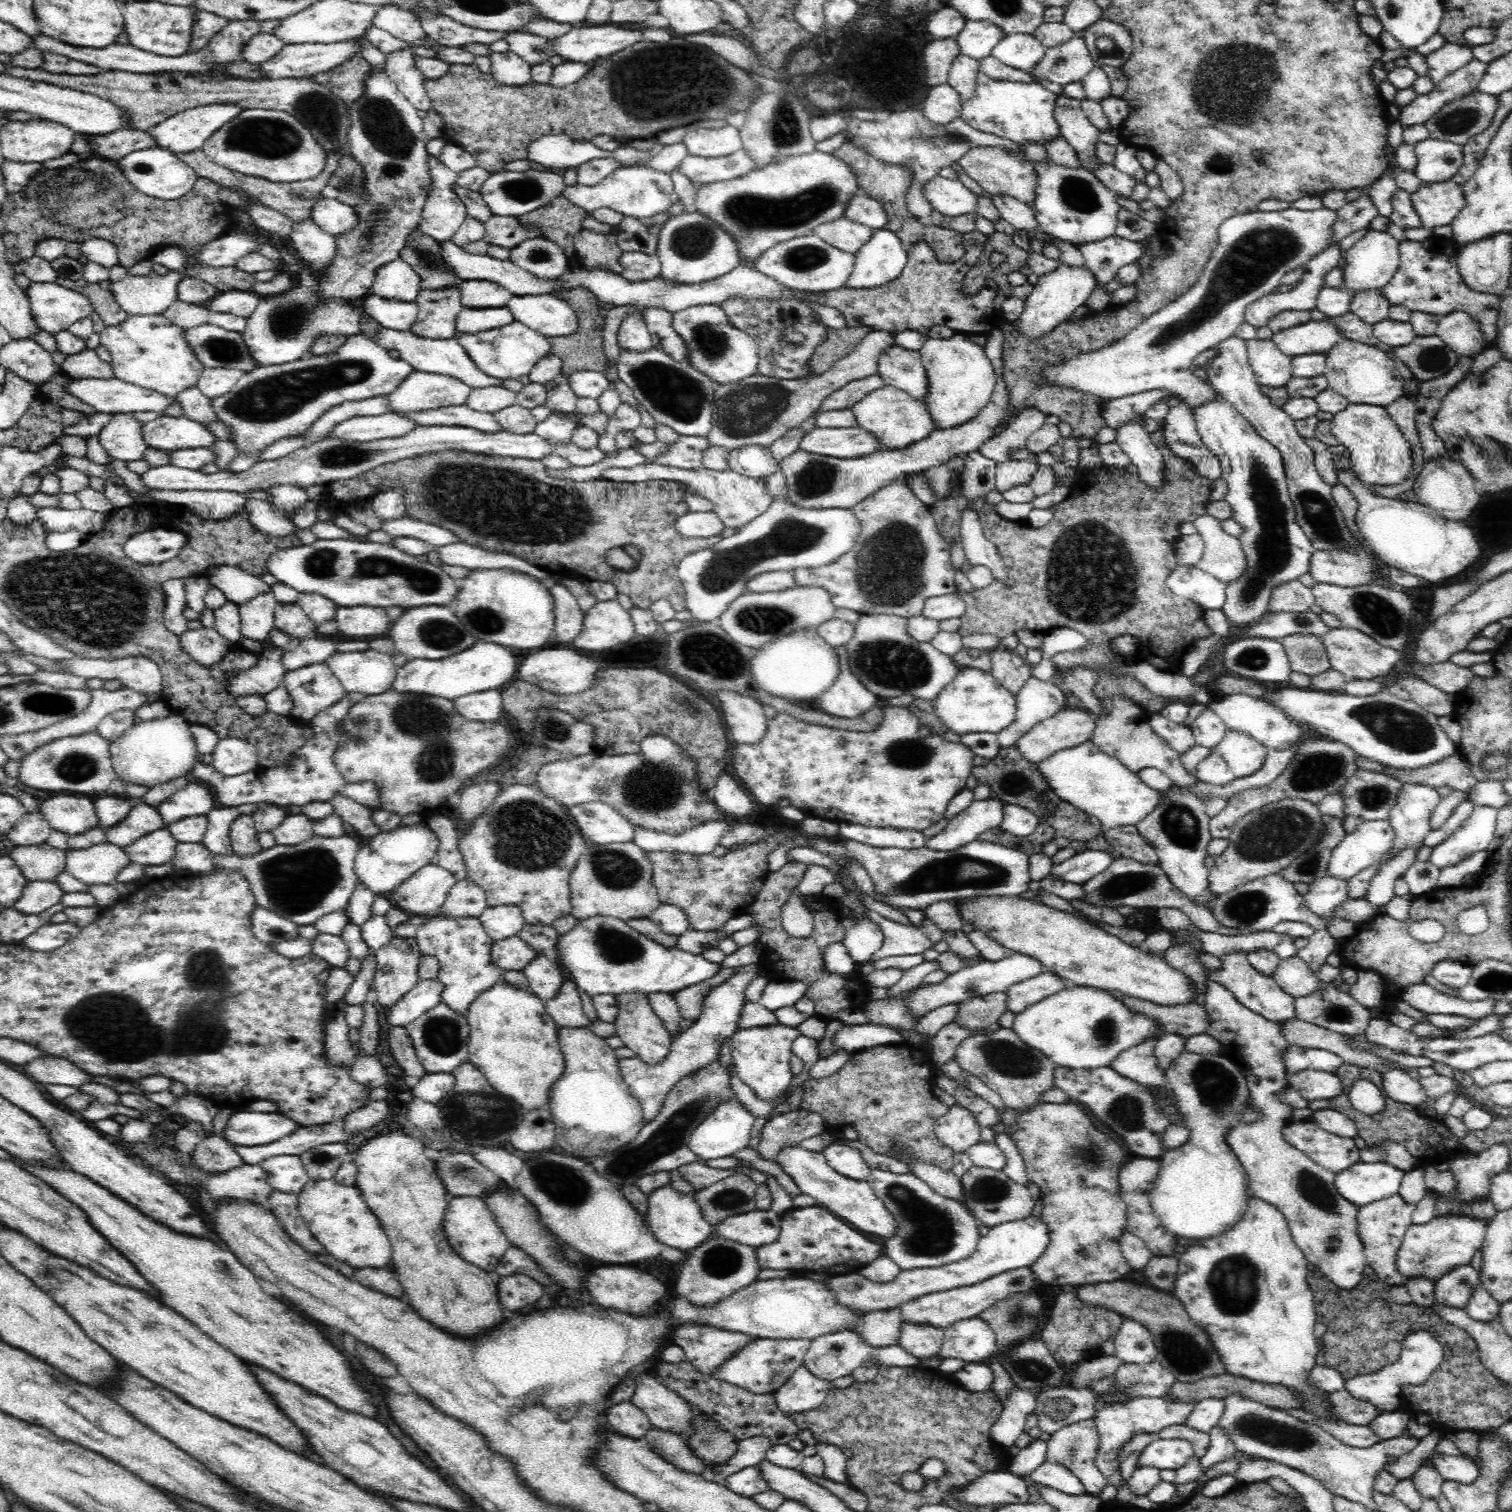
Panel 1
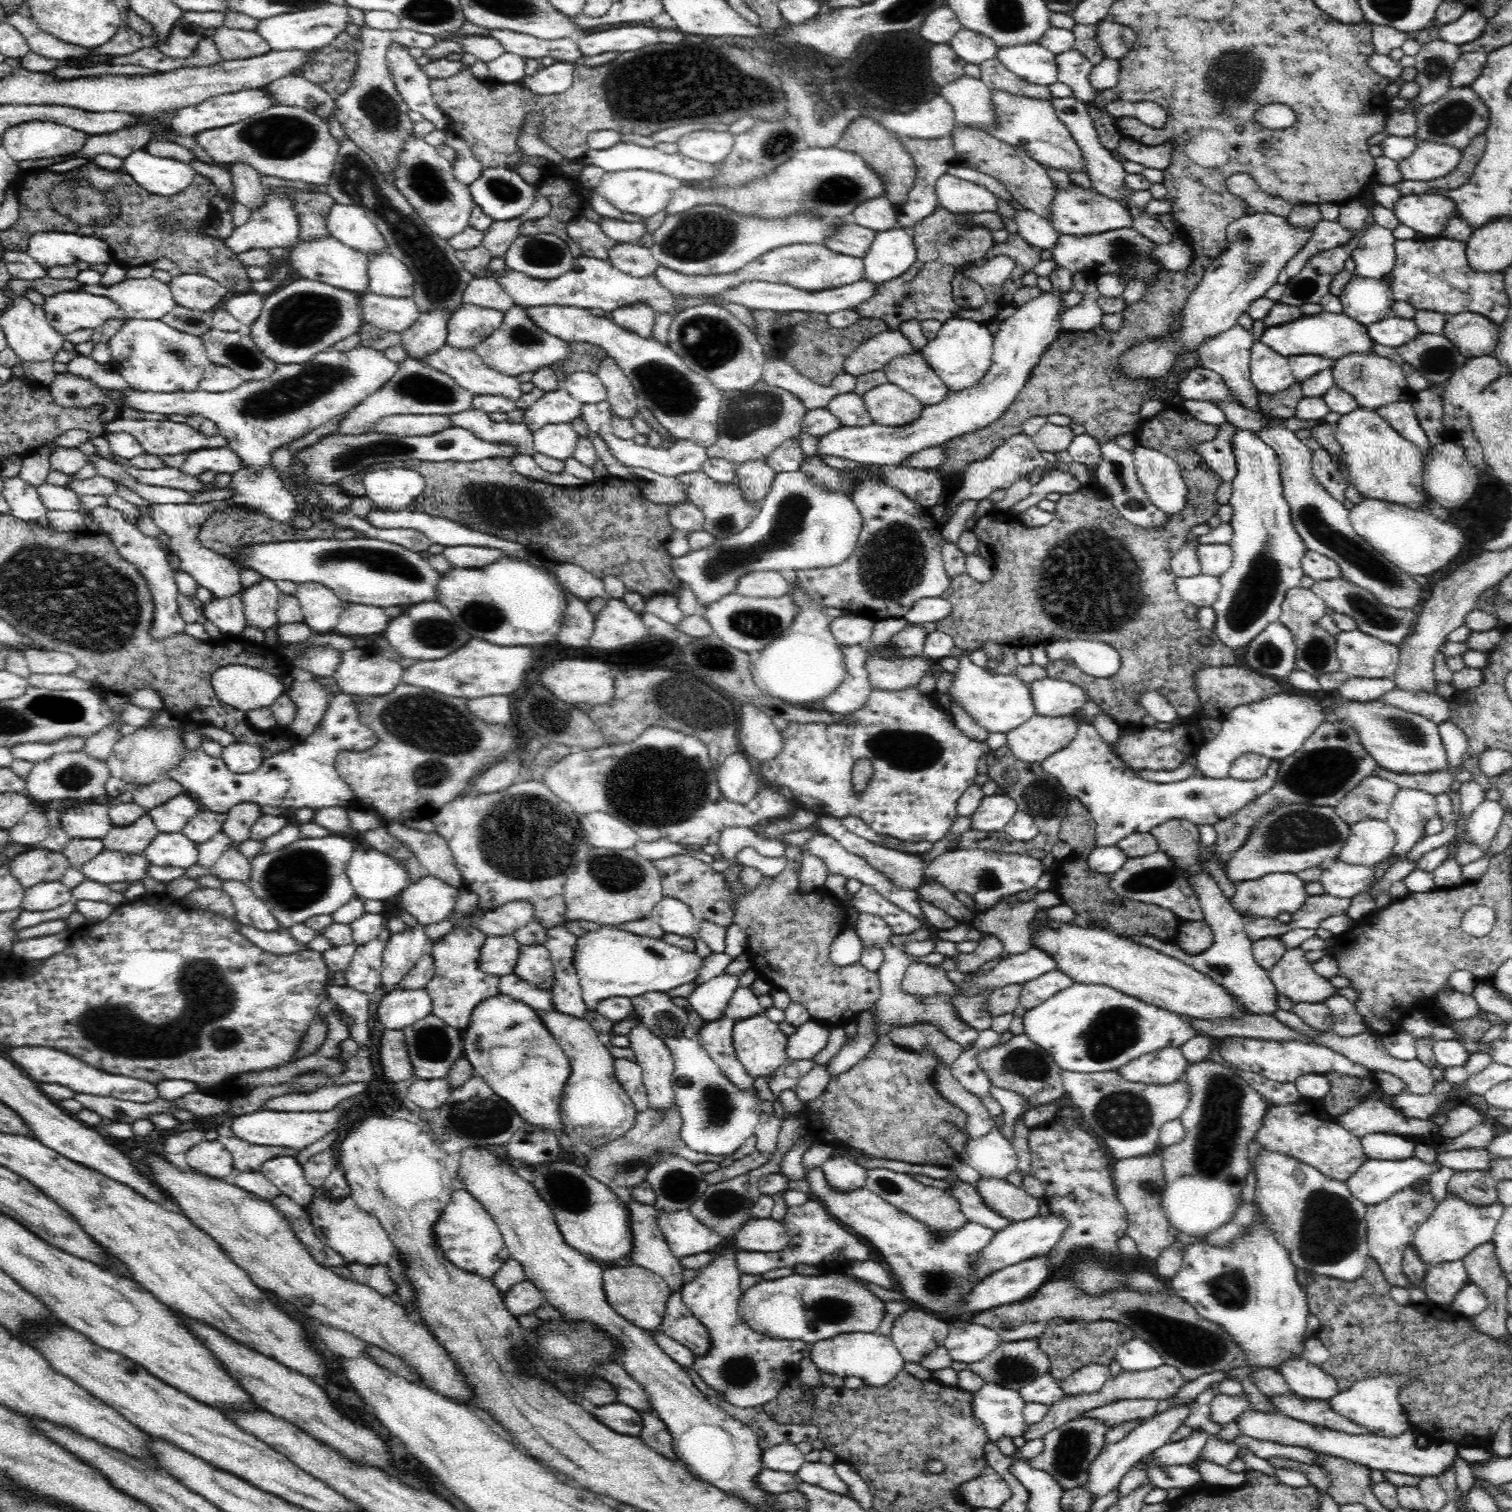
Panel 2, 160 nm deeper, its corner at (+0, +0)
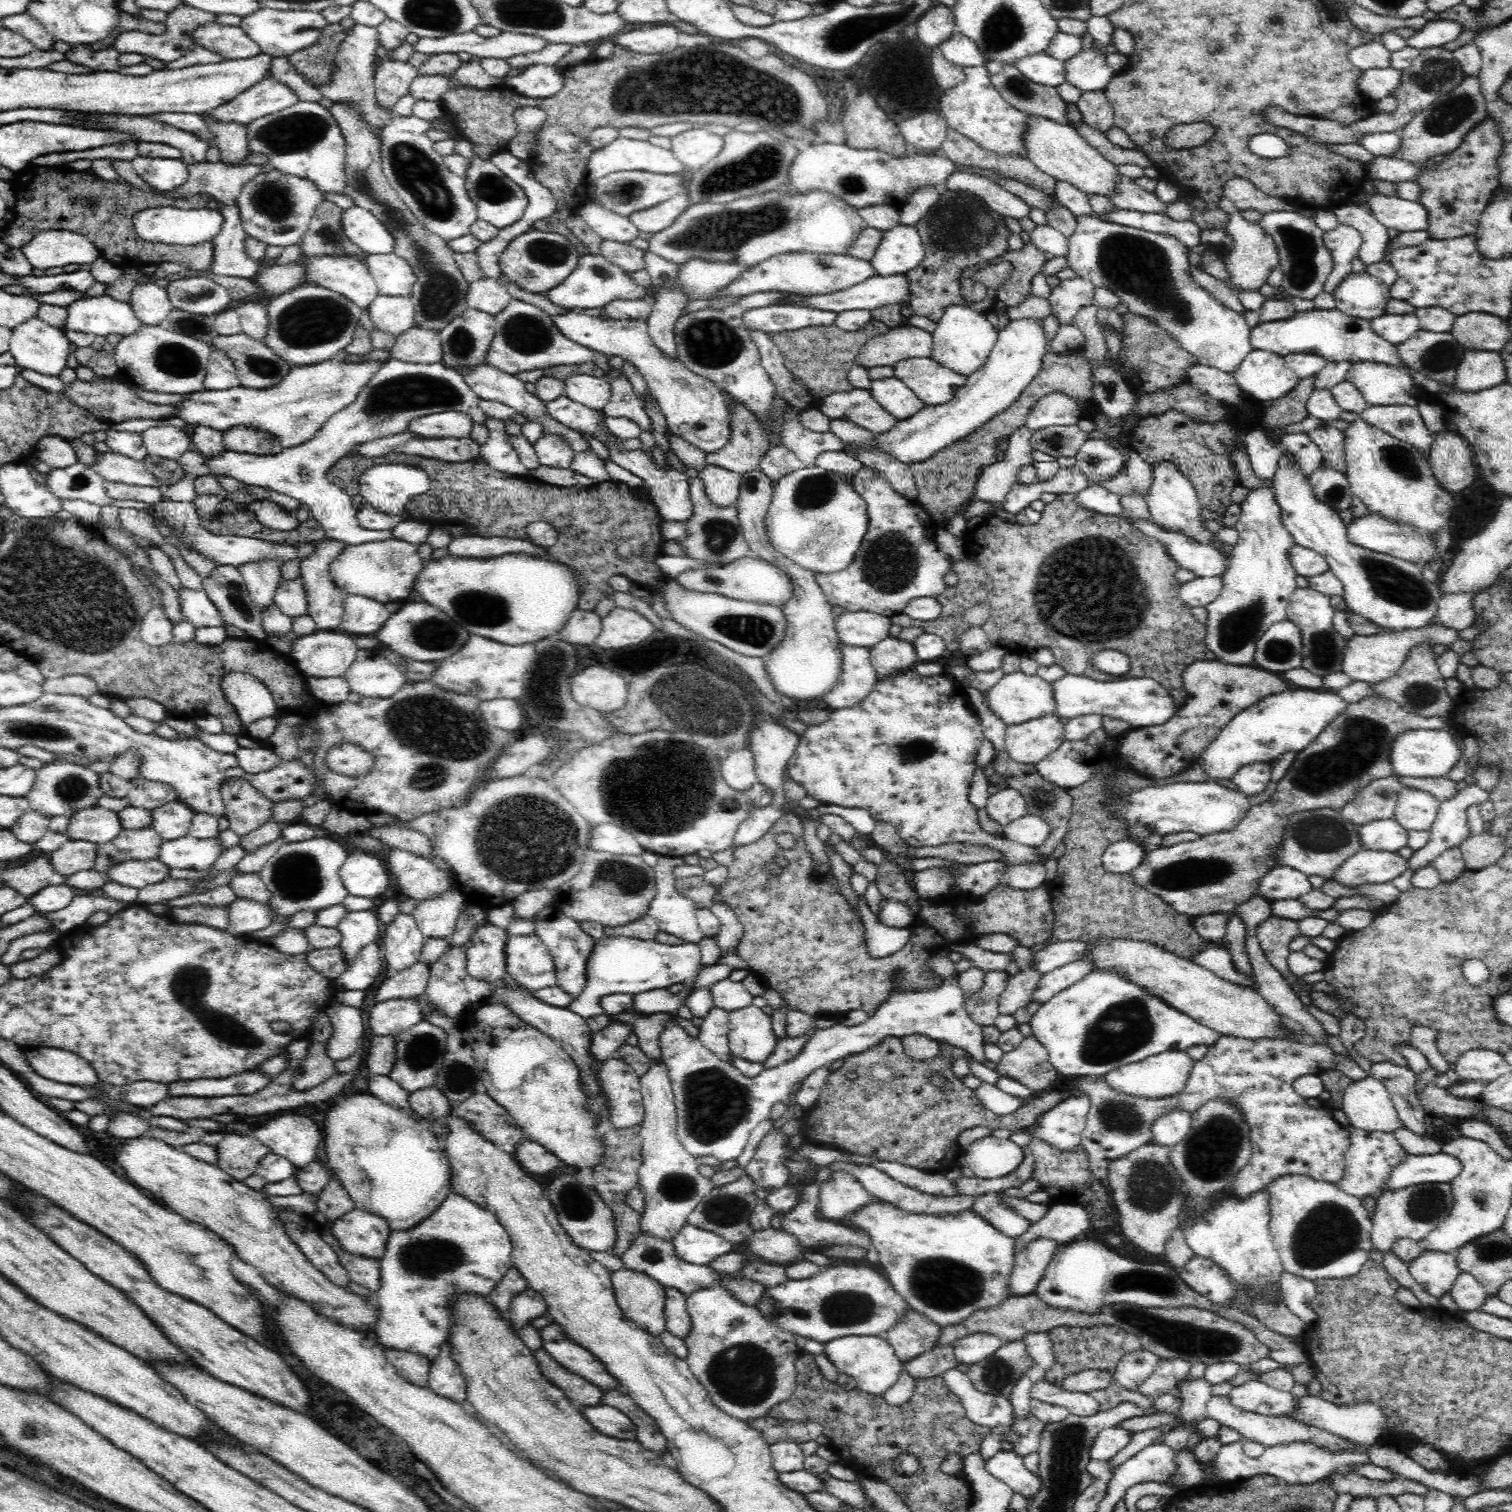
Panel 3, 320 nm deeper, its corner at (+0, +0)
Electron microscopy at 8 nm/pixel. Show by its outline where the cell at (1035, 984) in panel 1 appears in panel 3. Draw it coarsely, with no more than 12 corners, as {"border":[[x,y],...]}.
{"border":[[1082,958],[1042,975],[1033,1001],[1044,1004],[1094,970]]}

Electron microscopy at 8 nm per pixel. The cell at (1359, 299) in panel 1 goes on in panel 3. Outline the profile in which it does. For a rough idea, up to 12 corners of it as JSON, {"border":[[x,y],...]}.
{"border":[[1366,270],[1347,274],[1332,295],[1343,313],[1385,313],[1389,286]]}

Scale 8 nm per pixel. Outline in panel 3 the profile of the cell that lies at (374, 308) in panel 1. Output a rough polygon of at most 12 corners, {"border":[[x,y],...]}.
{"border":[[378,295],[367,308],[395,338],[414,327],[409,297]]}

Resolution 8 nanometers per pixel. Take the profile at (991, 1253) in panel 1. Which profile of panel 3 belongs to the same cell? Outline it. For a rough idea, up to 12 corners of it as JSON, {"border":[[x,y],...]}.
{"border":[[1050,1203],[1037,1223],[1015,1238],[1015,1252],[1036,1238],[1058,1244],[1092,1228],[1087,1210]]}

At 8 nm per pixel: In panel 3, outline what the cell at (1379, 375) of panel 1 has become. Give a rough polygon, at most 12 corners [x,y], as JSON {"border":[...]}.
{"border":[[1376,362],[1346,373],[1370,406],[1416,407],[1412,376]]}

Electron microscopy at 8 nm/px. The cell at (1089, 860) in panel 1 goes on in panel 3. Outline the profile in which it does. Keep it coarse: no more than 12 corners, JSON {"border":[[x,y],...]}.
{"border":[[1129,838],[1107,846],[1102,868],[1127,874],[1146,854]]}

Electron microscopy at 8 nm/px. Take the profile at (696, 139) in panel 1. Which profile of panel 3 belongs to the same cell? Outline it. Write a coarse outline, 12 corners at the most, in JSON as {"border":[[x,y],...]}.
{"border":[[698,128],[672,137],[670,150],[694,171],[722,150],[723,138]]}

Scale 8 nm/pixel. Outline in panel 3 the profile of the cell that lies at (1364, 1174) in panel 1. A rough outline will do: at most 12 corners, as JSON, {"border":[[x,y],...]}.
{"border":[[1444,1152],[1408,1156],[1385,1190],[1451,1183],[1462,1161]]}

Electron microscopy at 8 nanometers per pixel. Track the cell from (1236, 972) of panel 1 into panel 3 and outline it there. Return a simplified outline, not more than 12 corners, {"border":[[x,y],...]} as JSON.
{"border":[[1220,945],[1191,960],[1224,980],[1255,988],[1255,980],[1234,969],[1229,949]]}

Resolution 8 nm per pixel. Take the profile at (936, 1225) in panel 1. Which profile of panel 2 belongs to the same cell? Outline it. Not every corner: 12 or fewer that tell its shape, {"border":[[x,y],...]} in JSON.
{"border":[[886,1168],[868,1173],[871,1191],[938,1236],[968,1221],[948,1190]]}

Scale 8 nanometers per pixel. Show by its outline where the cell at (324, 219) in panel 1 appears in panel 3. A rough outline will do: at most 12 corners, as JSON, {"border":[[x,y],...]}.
{"border":[[344,210],[345,235],[368,255],[394,252],[395,240],[370,211]]}

